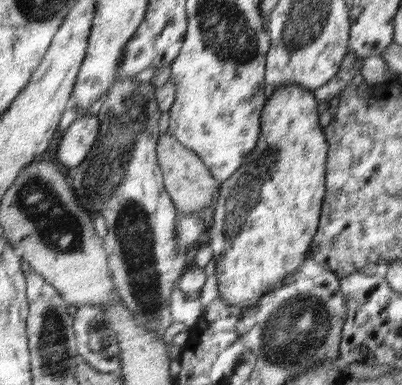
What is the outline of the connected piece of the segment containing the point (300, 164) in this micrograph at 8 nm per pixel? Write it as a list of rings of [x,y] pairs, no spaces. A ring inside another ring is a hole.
[[[281,85],[271,94],[261,112],[257,146],[245,157],[240,169],[218,189],[209,244],[217,264],[218,297],[227,305],[249,307],[275,285],[295,274],[310,257],[310,243],[316,234],[323,202],[328,153],[324,129],[319,124],[318,101],[313,90],[303,85]]]

